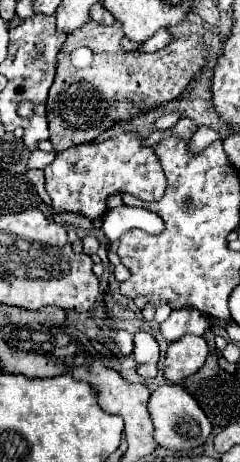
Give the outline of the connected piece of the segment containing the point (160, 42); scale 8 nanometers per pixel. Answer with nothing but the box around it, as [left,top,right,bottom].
[141,30,171,52]

